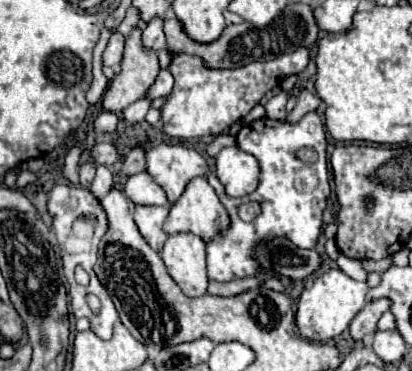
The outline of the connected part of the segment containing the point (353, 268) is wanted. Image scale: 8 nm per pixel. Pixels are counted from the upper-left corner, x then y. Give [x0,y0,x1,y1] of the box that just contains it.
[337,254,368,280]

